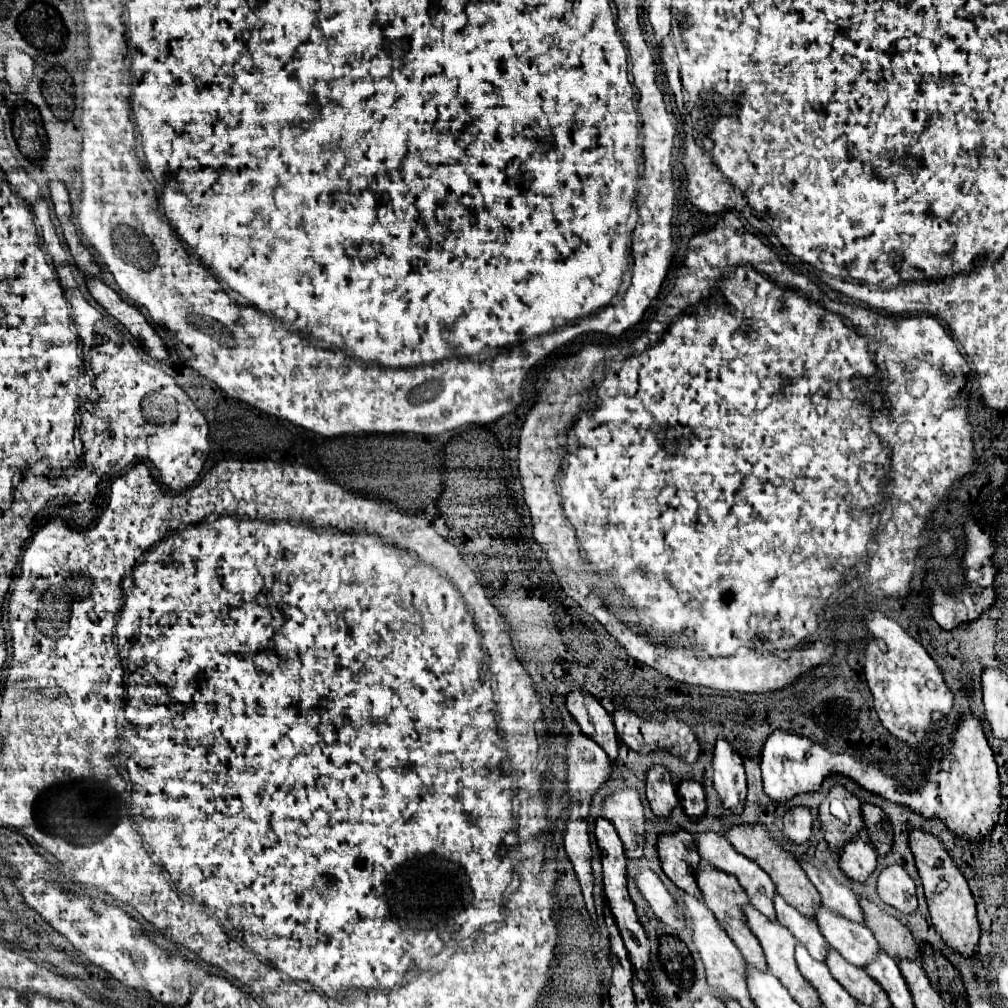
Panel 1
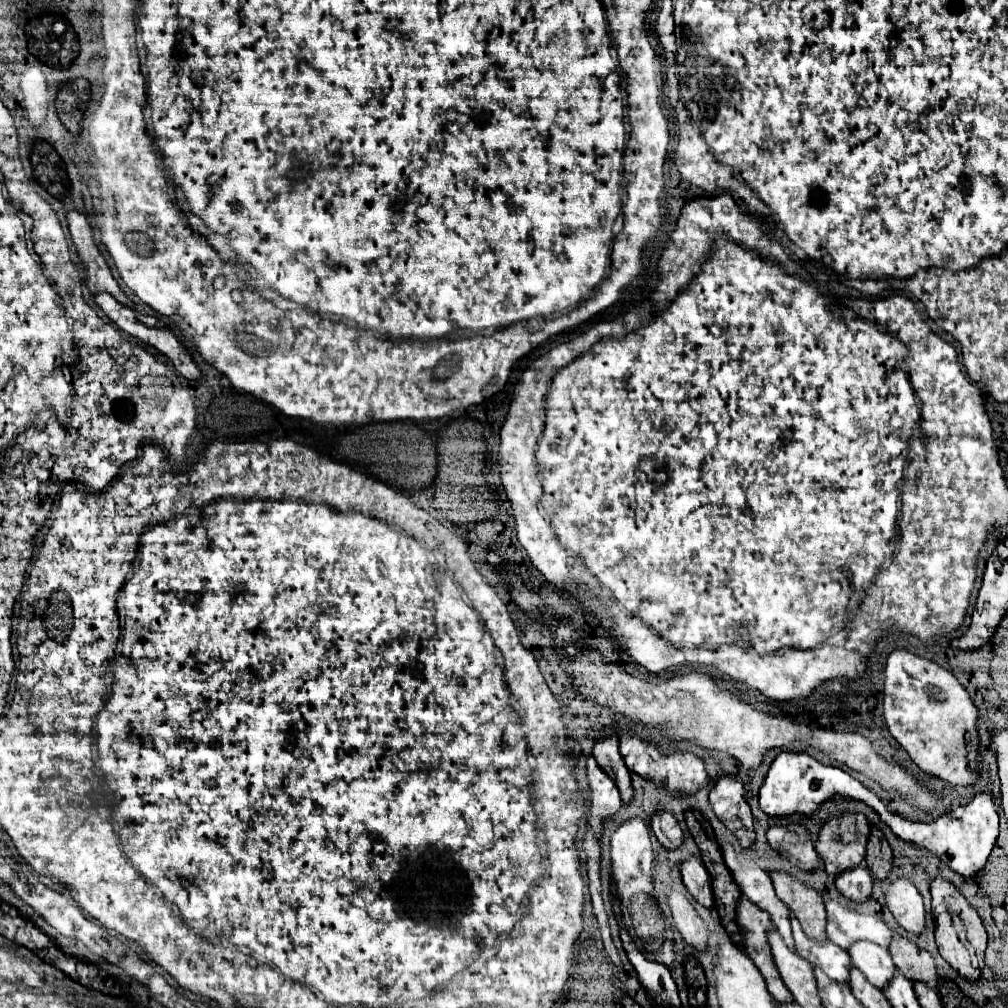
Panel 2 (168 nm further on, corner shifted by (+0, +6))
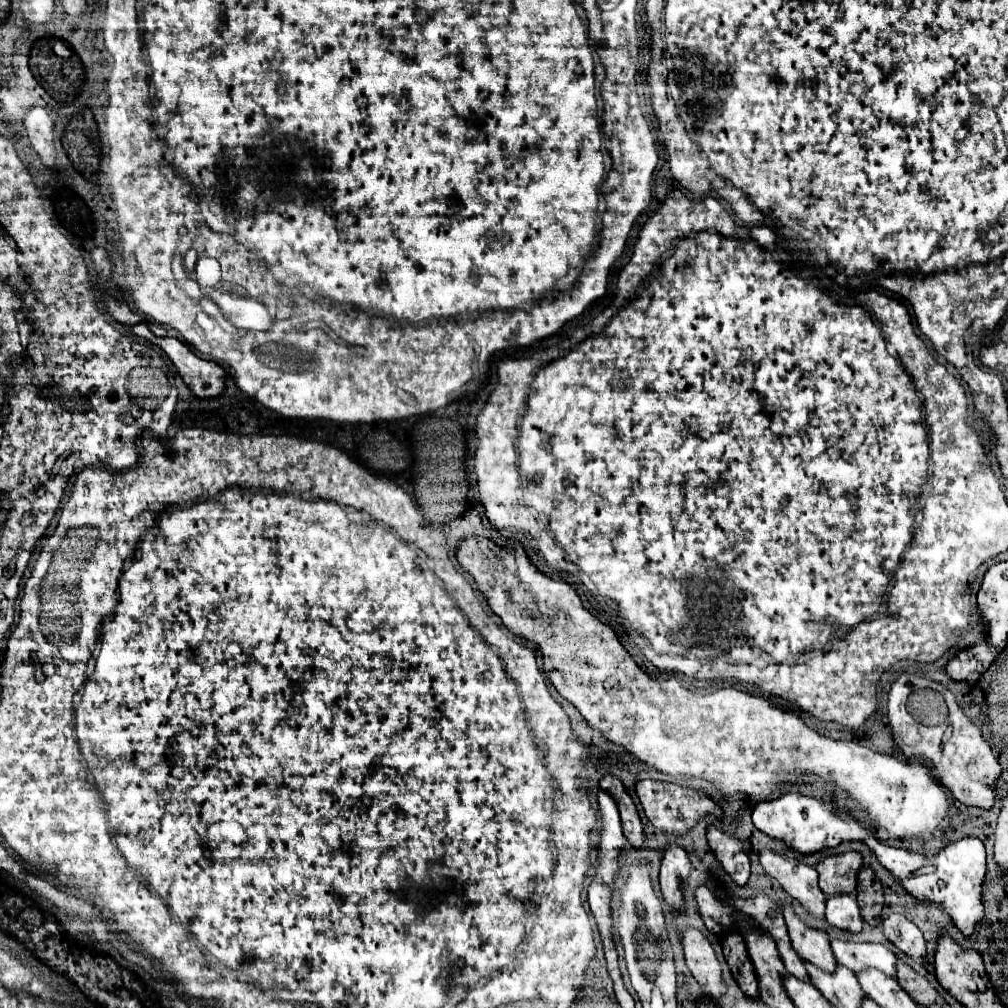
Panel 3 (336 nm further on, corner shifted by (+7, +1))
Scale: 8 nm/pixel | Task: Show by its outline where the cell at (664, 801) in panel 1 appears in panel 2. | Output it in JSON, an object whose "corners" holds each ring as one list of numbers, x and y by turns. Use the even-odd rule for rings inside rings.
{"corners":[[656,810,650,818,650,828,656,834,658,842,662,842,664,848,676,848,684,840,684,834,682,834,676,818,670,816,668,810]]}

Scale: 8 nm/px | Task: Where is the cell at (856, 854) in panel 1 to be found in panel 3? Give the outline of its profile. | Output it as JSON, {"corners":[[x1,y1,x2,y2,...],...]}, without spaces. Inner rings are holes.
{"corners":[[855,893,851,895,833,895,827,899,825,917,829,925,847,931,847,933,861,933,863,919,859,915,859,905]]}

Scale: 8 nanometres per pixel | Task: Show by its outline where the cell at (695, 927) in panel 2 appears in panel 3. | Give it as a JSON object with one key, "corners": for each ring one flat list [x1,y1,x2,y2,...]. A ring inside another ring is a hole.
{"corners":[[687,929,683,935,683,951,687,967,695,981,703,987,703,993,713,999,721,999,725,995,721,965,707,937,697,929]]}

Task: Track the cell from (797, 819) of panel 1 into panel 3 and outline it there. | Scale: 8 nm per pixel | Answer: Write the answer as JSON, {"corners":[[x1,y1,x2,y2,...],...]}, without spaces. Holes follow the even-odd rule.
{"corners":[[761,851,761,865,767,875,775,877,779,885,799,901,811,915,823,919,825,917,825,901,827,897,817,885,817,871,793,859,781,857,773,851]]}

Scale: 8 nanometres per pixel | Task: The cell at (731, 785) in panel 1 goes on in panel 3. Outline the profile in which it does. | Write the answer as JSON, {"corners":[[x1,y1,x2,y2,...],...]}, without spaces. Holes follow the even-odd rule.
{"corners":[[713,825,707,831,709,847,715,853,717,861,725,869,725,873,731,875,731,879,743,887,749,879,749,857,741,851,741,845,735,835,725,835,723,831,715,829]]}

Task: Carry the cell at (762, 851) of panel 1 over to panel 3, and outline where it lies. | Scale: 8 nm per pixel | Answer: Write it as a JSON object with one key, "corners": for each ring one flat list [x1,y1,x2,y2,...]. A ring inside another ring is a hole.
{"corners":[[783,905,783,915,789,927,793,949,799,953,799,957,807,963,815,963,815,967,819,967,821,971,835,971,837,961,833,957,827,933,807,927,793,915,789,905]]}

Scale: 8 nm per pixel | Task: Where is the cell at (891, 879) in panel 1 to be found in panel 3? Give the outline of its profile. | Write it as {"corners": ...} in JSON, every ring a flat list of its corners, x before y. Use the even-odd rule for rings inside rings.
{"corners":[[891,913,883,921,883,935,887,941,891,941,899,951,909,955,913,961,923,963,925,959,923,933,915,923,905,919,901,913]]}

